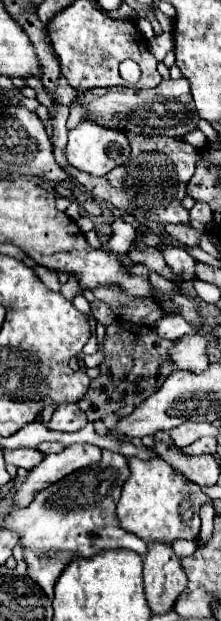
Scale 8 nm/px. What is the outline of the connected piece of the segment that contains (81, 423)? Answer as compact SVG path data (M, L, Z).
M62 403L58 405L58 409L54 411L48 429L56 429L56 431L78 431L82 427L86 427L86 417L84 413L78 409L78 405L72 403Z

